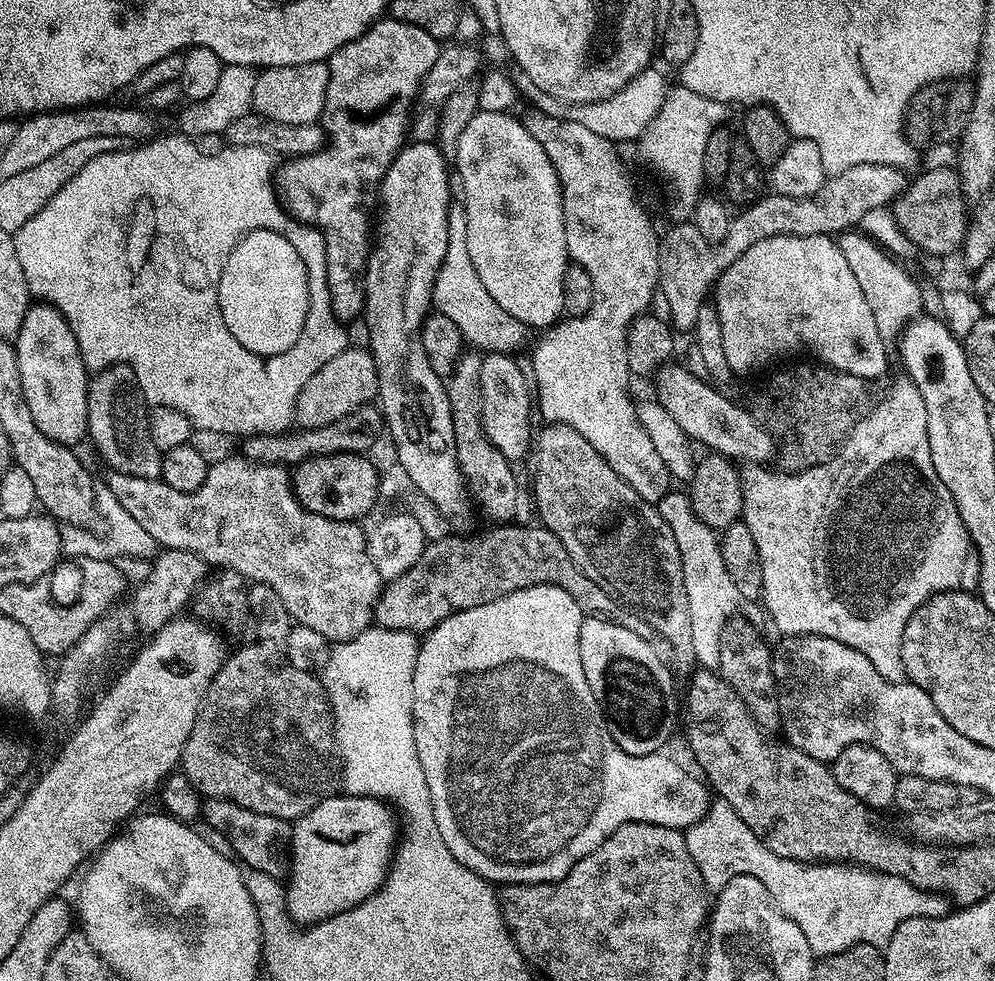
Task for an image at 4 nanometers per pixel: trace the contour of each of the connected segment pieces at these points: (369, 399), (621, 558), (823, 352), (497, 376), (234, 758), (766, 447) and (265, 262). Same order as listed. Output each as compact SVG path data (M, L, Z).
M349 346L342 354L338 354L338 358L330 358L330 362L326 362L326 366L322 366L322 370L318 370L318 374L314 374L310 378L310 382L306 382L306 386L296 399L295 423L301 429L306 429L326 426L330 422L338 422L338 418L346 418L346 414L358 410L363 404L372 404L377 399L379 390L378 370L371 351L364 346L361 348Z
M545 423L543 427L544 429L541 432L539 429L538 435L534 440L534 456L536 452L536 508L540 511L539 523L543 527L551 530L558 538L558 542L562 542L562 546L566 546L566 554L570 554L574 566L578 566L578 570L582 570L582 574L586 574L586 578L590 578L590 582L594 582L602 590L606 590L606 594L610 594L610 598L614 598L616 603L627 608L628 611L638 613L648 623L649 629L653 633L657 632L672 647L672 652L676 655L677 662L682 667L689 667L688 669L691 669L697 663L697 658L694 654L694 636L690 630L690 608L688 606L688 599L686 598L684 575L682 574L682 558L678 550L678 542L674 538L670 526L662 518L659 507L643 500L608 465L606 458L602 458L602 454L598 454L598 450L594 450L594 446L590 446L590 442L586 442L586 438L582 438L582 434L578 434L578 430L574 430L572 426L566 426L565 424Z
M775 236L766 238L762 242L754 242L754 246L747 248L731 266L720 273L720 278L714 285L714 307L722 326L722 342L726 345L726 362L737 377L766 367L775 356L792 356L795 352L809 352L812 355L809 357L815 358L821 364L827 364L829 368L873 382L879 381L879 376L888 368L888 352L884 349L886 340L880 335L878 322L874 322L874 310L870 302L866 302L866 294L862 294L862 286L858 286L858 278L854 278L854 270L850 270L839 243L832 236Z
M489 351L481 362L482 422L485 434L502 455L517 462L529 455L534 440L534 392L529 377L520 369L516 356L506 352Z
M240 648L225 659L212 679L194 730L186 738L179 767L197 793L232 800L246 810L294 822L320 800L333 795L338 784L338 753L332 706L319 675L289 666L271 668L256 648Z
M669 362L656 369L654 373L654 381L656 380L655 399L662 408L665 408L666 411L673 415L674 420L681 426L689 441L696 444L697 442L705 444L708 450L722 456L727 456L733 462L759 464L761 466L767 465L769 463L767 460L773 459L776 444L772 441L772 435L765 430L764 425L752 415L747 407L739 408L730 397L723 396L718 389L708 388L709 381L693 372L691 367L684 365L683 368L682 365L676 363Z
M256 232L236 249L222 270L218 300L234 338L263 356L282 354L294 346L309 310L309 286L301 255L283 237Z

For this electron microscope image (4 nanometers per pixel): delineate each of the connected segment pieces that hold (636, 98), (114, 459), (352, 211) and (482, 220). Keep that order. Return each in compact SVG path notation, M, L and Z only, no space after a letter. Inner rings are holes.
M649 66L637 74L621 92L605 100L589 104L563 104L558 98L552 98L552 104L556 104L556 108L552 108L552 116L578 122L581 126L588 127L593 134L598 134L598 138L606 138L613 142L619 140L636 142L650 126L650 122L654 122L658 110L662 110L662 102L669 91L670 84L664 81L663 74L656 66Z
M111 364L89 379L88 436L111 471L134 478L161 479L162 453L154 446L154 438L150 438L149 407L129 364Z
M381 18L375 24L369 24L358 39L346 42L346 46L339 48L326 61L328 85L322 127L330 143L308 156L285 159L284 165L275 169L274 178L283 196L283 207L301 224L313 225L324 235L330 302L341 322L349 322L355 316L357 319L364 311L364 270L368 267L370 237L374 232L373 221L368 221L368 215L371 212L373 215L374 197L386 170L392 165L392 157L406 144L413 115L412 103L417 103L420 86L441 51L436 39L426 34L426 30L418 30L418 26L391 18Z
M477 111L475 116L470 118L470 122L466 122L466 130L462 130L462 134L458 138L458 142L456 143L454 149L454 155L456 155L456 164L454 160L454 172L460 175L460 184L458 180L458 188L464 191L464 200L462 200L462 207L464 210L464 218L465 218L465 232L466 232L466 245L469 250L469 260L473 263L474 268L478 272L478 277L482 280L483 286L486 286L487 293L490 294L492 298L494 298L495 302L498 302L500 306L505 310L507 314L513 315L514 318L518 320L518 322L527 325L529 329L534 330L534 328L540 328L539 330L547 330L552 327L553 324L557 323L561 319L562 313L564 312L564 275L568 272L568 266L570 263L570 257L568 254L568 247L566 246L566 222L564 221L564 199L562 198L562 190L560 189L560 179L558 178L558 174L554 170L554 166L550 162L550 158L546 158L546 150L542 150L542 145L532 137L530 134L530 130L526 130L526 126L524 125L523 119L517 118L515 120L515 115L506 113L506 112L482 112ZM480 228L516 228L516 230L512 230L512 232L516 232L516 234L520 234L520 236L512 236L514 238L514 244L520 248L520 260L516 260L516 262L520 262L520 264L514 264L514 266L520 266L520 268L514 268L512 270L512 274L506 274L504 272L504 268L502 268L502 258L500 256L482 256L482 246L480 246Z

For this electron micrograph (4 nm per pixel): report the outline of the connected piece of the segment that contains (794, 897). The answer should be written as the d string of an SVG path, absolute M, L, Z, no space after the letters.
M719 798L713 801L713 804L711 801L707 805L704 815L692 822L696 824L689 823L689 828L684 832L684 841L690 850L690 858L698 866L705 885L709 889L719 890L728 885L735 876L758 878L758 882L766 886L778 911L786 914L786 918L790 918L794 926L798 926L798 930L806 934L806 942L810 942L810 950L817 957L833 956L855 944L869 944L883 950L890 942L890 938L894 938L894 930L898 930L902 922L919 916L938 918L948 915L950 911L950 905L939 896L939 891L917 888L908 880L891 876L886 872L873 872L871 868L861 868L858 864L805 862L774 854L774 850L770 850L761 842L758 834L754 834L754 830L750 830L750 826L746 826L742 818L738 818L738 814L731 806Z

